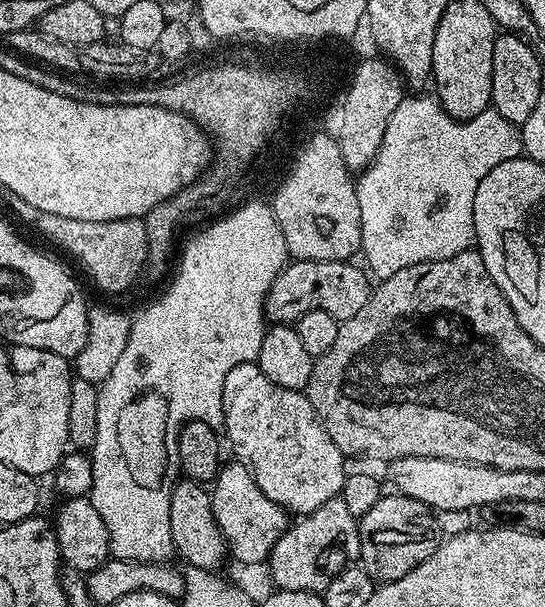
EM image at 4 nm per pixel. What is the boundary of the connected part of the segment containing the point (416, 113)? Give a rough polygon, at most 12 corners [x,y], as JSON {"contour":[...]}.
{"contour":[[395,106],[356,181],[378,281],[474,243],[479,182],[522,155],[492,106]]}

